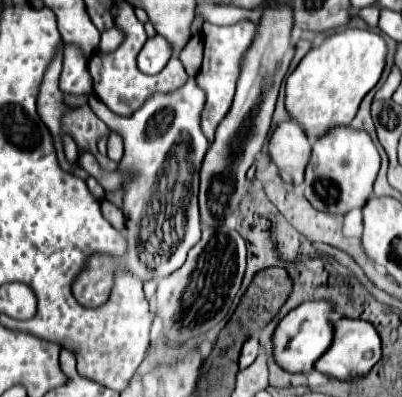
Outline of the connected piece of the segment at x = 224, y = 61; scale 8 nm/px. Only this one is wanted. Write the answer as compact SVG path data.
M241 19L233 25L213 25L213 23L203 23L203 43L205 43L205 57L201 71L197 75L197 83L207 95L205 111L201 115L201 129L205 131L205 137L213 141L217 125L223 121L223 117L231 109L231 101L235 95L235 81L237 81L237 67L239 59L245 53L245 47L249 47L249 39L253 39L255 23Z

